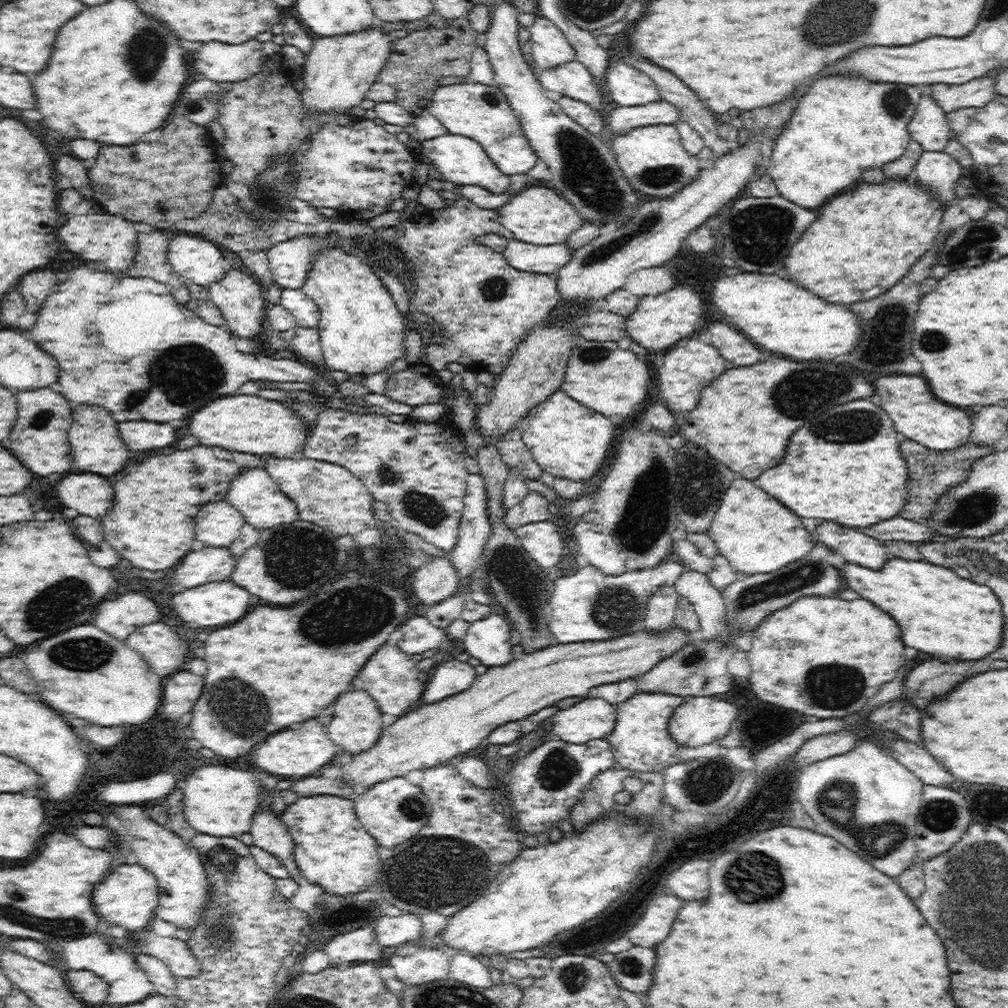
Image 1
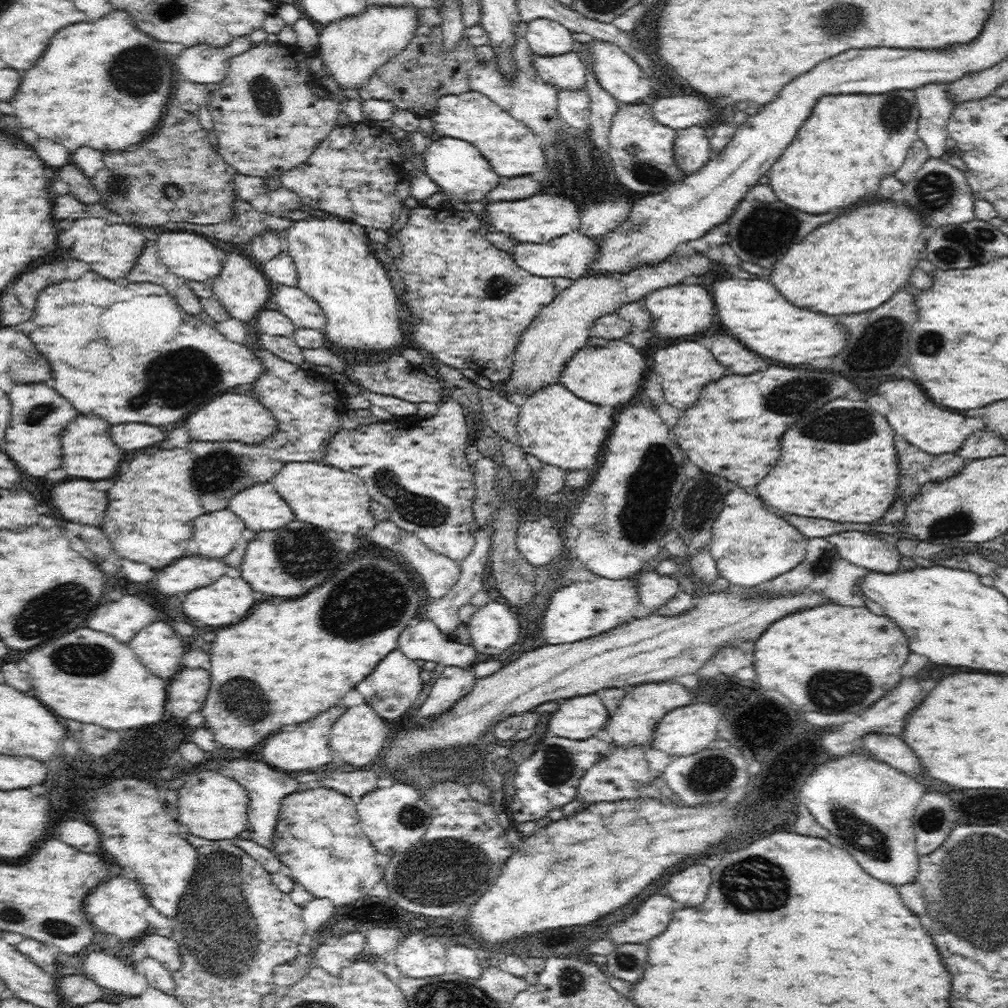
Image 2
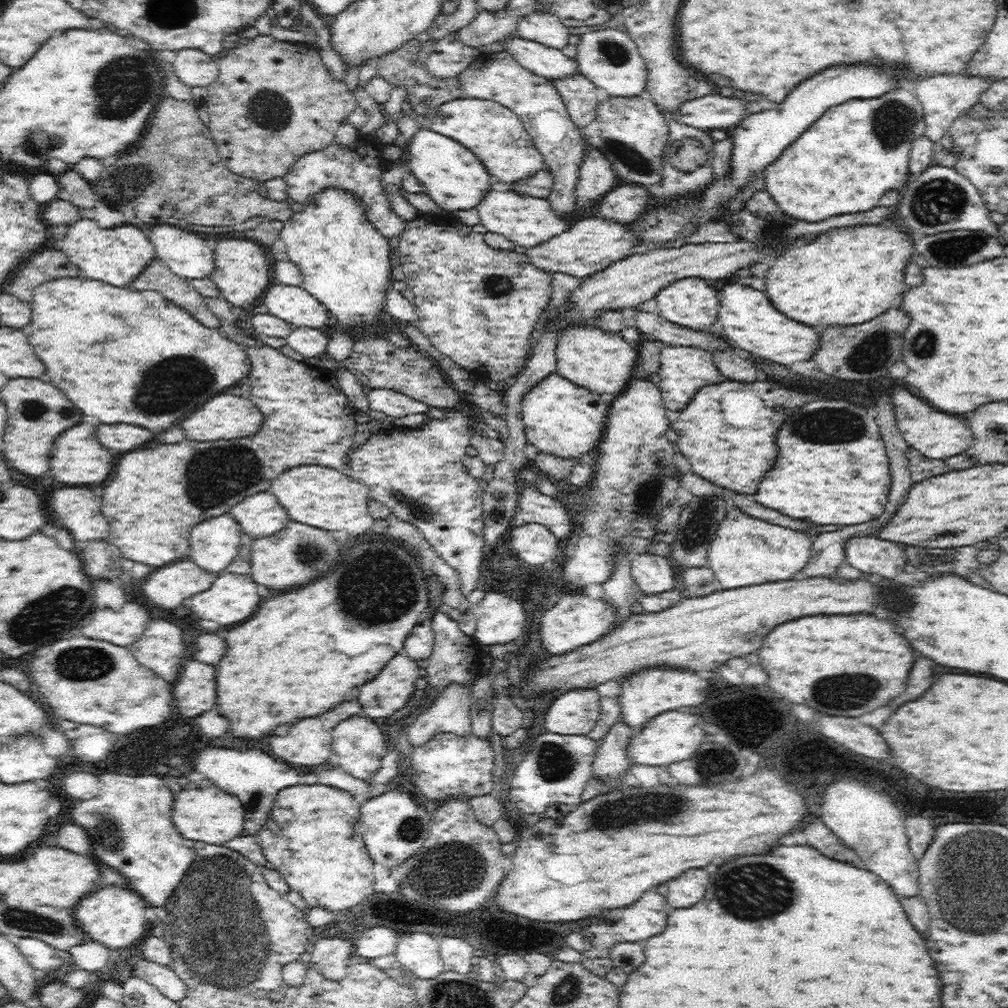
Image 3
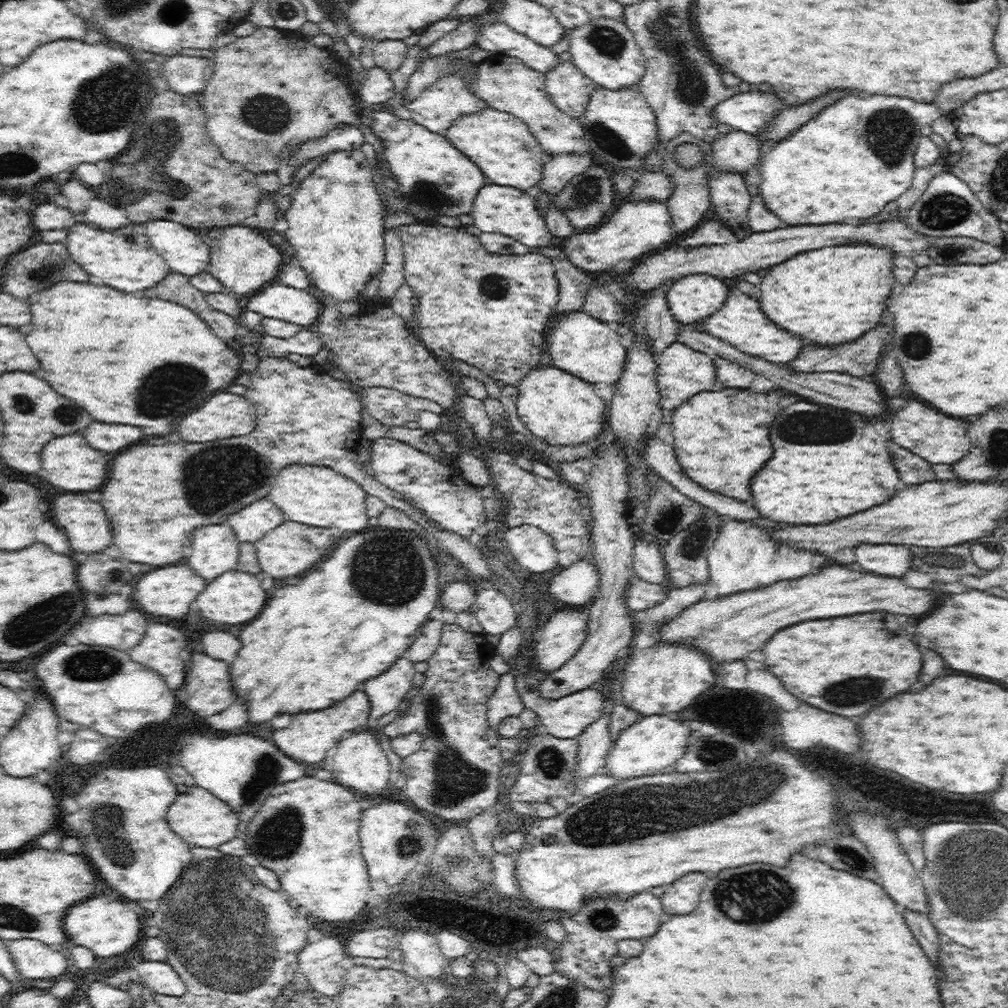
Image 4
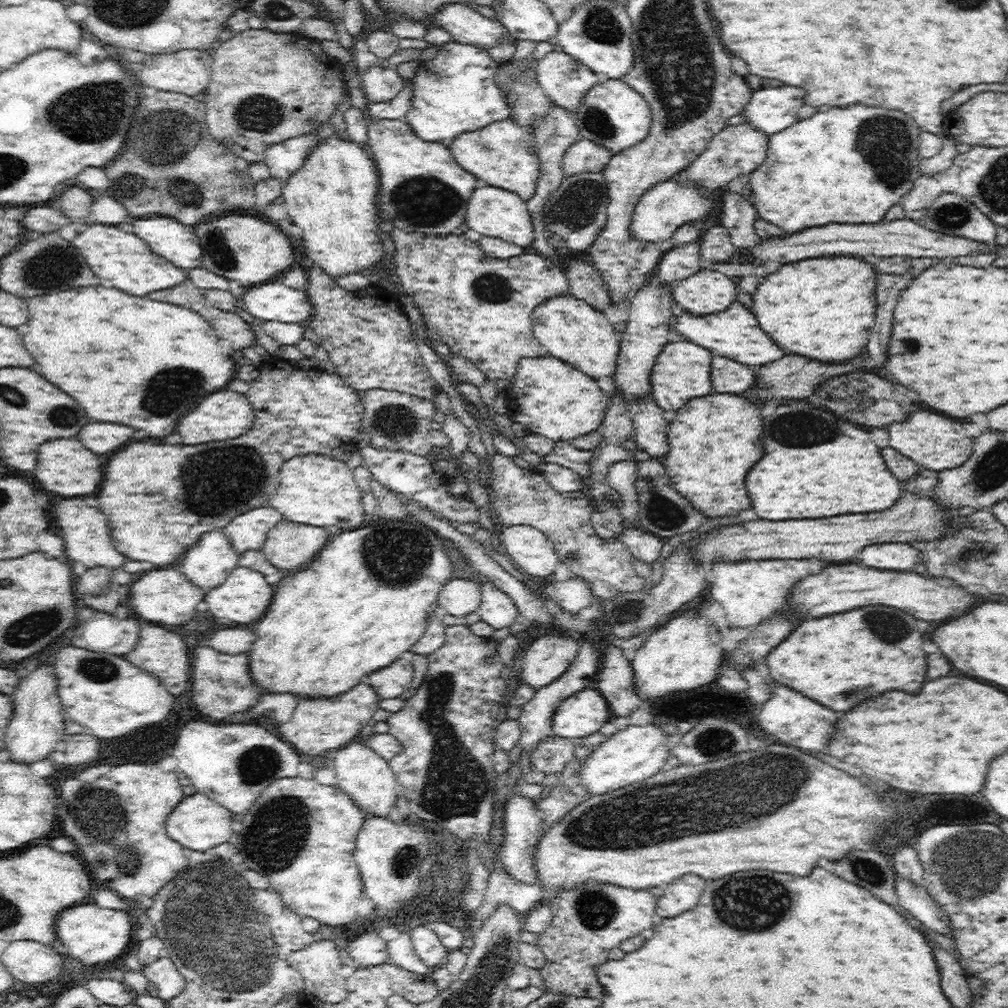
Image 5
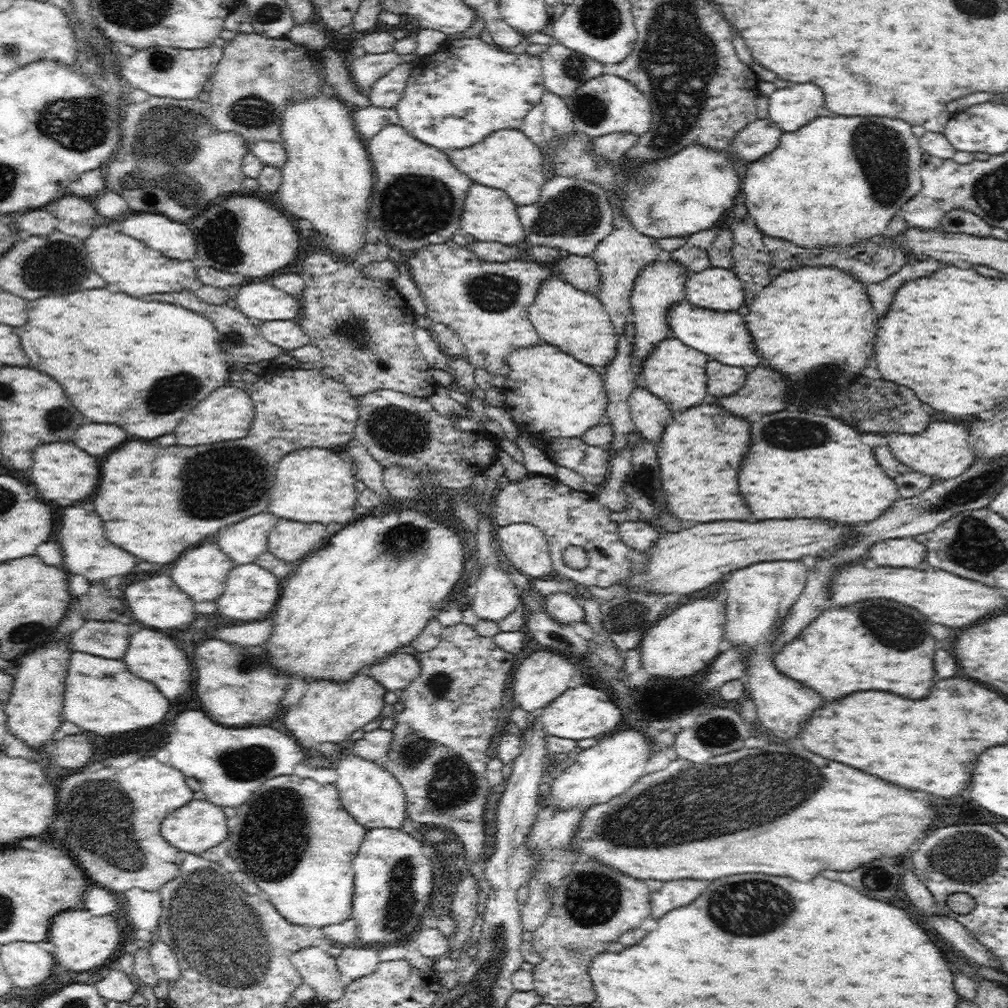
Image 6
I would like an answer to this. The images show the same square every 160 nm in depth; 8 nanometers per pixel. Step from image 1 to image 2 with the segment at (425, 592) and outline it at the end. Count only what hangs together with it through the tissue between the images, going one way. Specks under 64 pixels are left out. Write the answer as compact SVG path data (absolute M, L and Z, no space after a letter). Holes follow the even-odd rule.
M406 530L400 534L395 554L402 554L404 556L402 560L408 560L412 567L414 567L414 570L417 572L417 579L422 580L432 600L442 598L460 579L461 569L459 562L428 549L414 534Z

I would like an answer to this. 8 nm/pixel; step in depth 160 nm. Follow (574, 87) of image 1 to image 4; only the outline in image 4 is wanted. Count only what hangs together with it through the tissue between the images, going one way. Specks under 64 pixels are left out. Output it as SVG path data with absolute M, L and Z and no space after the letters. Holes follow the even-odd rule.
M501 21L484 24L475 44L491 55L518 58L525 66L544 74L561 62L552 48L534 42Z

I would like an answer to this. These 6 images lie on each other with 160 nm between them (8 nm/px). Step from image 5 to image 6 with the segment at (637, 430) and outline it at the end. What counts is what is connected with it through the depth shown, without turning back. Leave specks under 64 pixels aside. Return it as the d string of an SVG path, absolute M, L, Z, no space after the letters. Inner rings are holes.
M636 387L631 392L629 407L635 428L642 433L642 437L658 442L672 420L666 402L648 389Z

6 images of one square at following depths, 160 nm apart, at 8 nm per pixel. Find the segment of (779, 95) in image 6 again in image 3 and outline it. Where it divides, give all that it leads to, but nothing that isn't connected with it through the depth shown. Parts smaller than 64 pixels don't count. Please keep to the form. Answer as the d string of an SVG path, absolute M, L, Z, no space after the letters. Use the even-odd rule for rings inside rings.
M720 94L702 96L684 102L674 116L685 125L702 130L730 128L740 124L748 115L746 101Z

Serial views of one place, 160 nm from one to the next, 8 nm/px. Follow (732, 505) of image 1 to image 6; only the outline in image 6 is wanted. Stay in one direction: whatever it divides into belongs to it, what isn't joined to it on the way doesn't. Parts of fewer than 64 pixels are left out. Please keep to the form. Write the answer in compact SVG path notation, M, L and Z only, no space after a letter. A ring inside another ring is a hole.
M762 561L730 573L723 579L724 586L720 590L727 592L724 638L731 641L732 646L740 647L745 654L747 676L744 679L748 696L754 701L757 718L762 726L770 728L784 740L798 739L804 722L818 706L824 704L816 690L784 676L773 661L775 654L772 649L780 632L780 622L802 594L808 574L810 572L802 562Z

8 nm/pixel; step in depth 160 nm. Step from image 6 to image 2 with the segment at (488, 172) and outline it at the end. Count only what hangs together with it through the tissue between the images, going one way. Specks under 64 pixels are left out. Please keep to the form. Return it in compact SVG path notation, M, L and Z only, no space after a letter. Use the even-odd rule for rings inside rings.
M470 90L441 97L429 118L438 135L471 142L503 179L532 175L547 165L543 138L480 92Z

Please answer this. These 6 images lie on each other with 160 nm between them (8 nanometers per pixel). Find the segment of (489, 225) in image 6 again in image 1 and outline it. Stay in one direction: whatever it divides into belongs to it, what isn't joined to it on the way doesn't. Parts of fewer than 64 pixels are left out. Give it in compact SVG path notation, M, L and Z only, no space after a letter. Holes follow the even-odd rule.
M544 186L523 188L517 195L499 208L499 222L512 232L513 238L533 245L564 243L582 225L581 217L557 192Z

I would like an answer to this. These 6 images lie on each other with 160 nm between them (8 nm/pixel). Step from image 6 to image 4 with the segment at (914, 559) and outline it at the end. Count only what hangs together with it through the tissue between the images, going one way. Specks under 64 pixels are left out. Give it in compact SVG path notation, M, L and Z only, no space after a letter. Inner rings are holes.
M864 544L856 548L856 562L868 572L902 576L910 570L910 550L892 544Z

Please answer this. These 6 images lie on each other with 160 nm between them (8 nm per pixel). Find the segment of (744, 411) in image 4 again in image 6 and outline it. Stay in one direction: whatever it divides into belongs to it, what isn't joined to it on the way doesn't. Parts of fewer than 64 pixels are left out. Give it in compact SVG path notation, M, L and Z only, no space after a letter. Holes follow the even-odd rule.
M704 402L672 418L657 443L661 483L670 515L684 525L706 520L748 520L750 510L738 490L736 474L748 448L750 422L728 414L716 402Z

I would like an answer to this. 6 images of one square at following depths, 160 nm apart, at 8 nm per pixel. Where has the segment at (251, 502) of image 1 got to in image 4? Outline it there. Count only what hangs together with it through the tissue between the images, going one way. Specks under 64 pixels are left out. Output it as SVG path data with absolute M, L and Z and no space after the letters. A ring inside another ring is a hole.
M260 498L243 510L230 514L226 521L240 543L259 542L268 532L286 521L280 508L268 498Z

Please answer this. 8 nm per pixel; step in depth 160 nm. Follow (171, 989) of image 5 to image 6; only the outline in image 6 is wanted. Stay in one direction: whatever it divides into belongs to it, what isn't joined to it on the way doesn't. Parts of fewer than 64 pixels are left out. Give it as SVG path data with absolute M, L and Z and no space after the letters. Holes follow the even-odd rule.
M160 939L151 944L149 957L154 967L154 979L158 981L158 985L152 987L154 995L158 1000L165 1000L168 996L168 990L170 990L170 984L178 982L181 975L178 959L176 959L170 945Z

